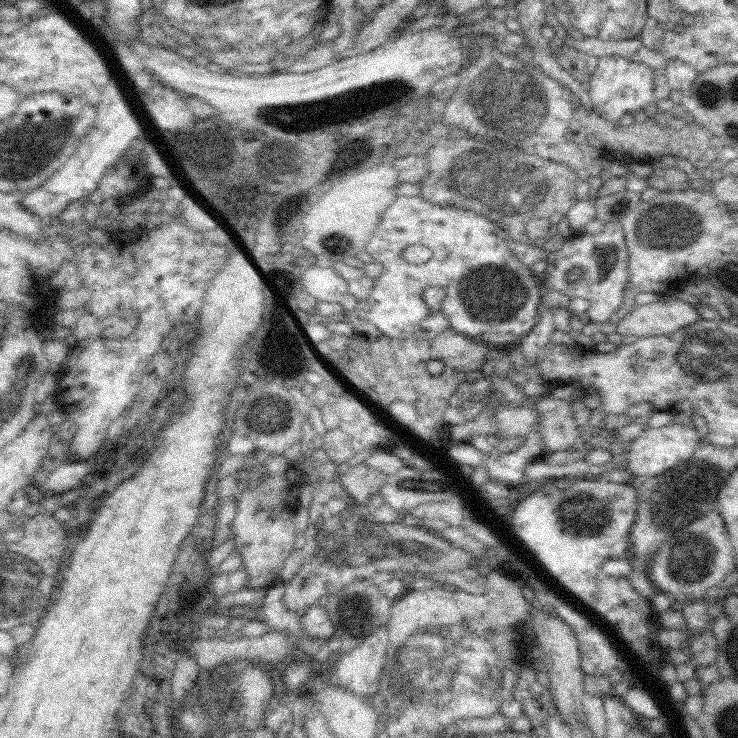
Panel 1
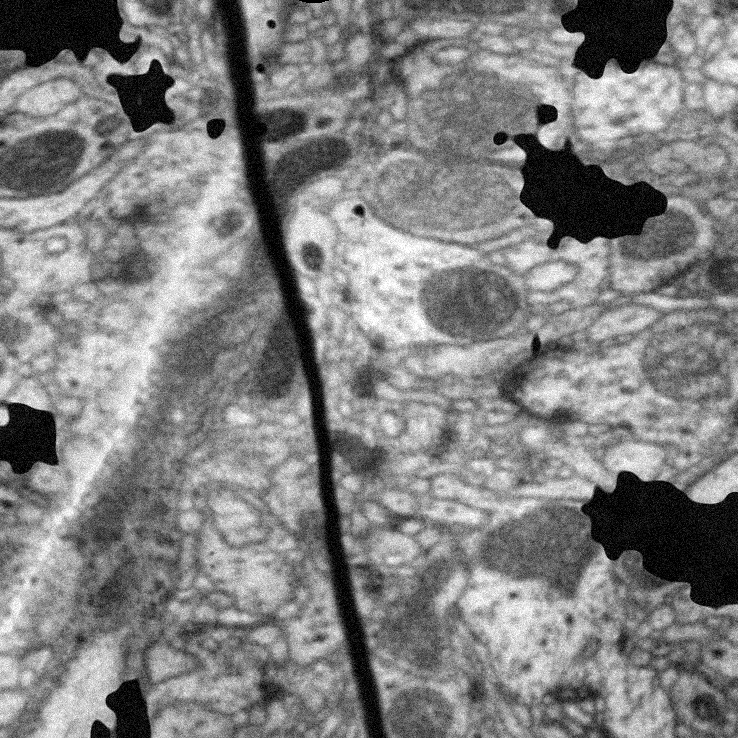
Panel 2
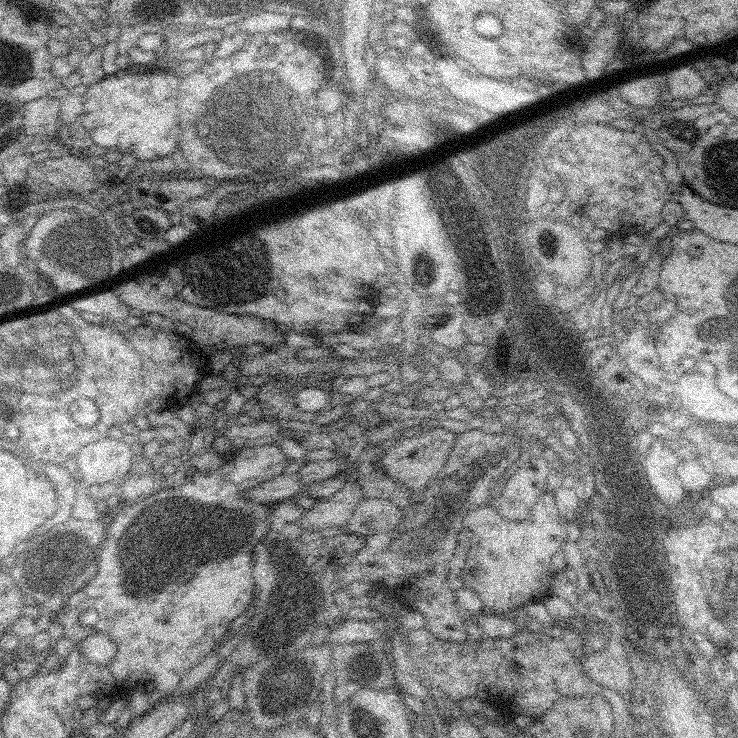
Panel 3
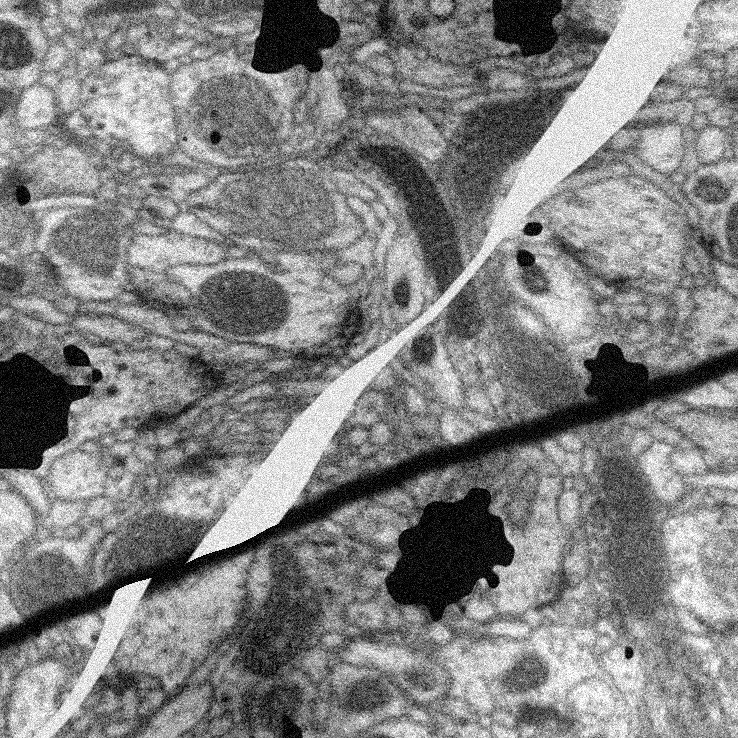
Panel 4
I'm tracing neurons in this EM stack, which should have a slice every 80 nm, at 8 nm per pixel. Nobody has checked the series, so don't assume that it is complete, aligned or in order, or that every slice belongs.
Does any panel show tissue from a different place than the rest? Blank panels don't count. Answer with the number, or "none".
none

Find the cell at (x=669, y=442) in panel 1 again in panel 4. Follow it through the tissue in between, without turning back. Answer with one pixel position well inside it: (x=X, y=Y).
(x=78, y=475)

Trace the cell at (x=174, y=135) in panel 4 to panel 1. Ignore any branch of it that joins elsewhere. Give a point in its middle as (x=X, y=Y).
(x=620, y=85)

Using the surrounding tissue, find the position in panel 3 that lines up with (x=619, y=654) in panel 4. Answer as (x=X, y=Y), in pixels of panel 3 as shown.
(x=619, y=668)

